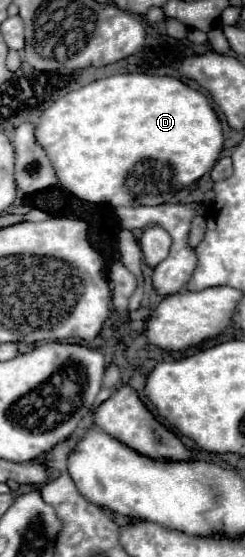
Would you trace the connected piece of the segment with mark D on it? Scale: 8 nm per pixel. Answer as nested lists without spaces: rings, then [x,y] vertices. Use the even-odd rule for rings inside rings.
[[[123,73],[93,81],[67,93],[43,111],[35,127],[35,143],[47,151],[59,185],[87,203],[141,207],[167,203],[175,193],[201,179],[223,147],[221,123],[207,97],[173,77]]]

